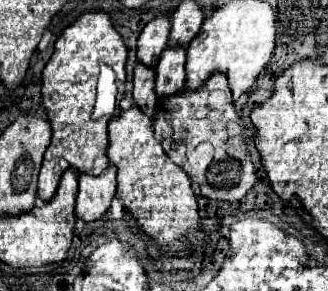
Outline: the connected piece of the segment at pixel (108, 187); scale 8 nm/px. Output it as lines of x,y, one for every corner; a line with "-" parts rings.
111,164
99,176
79,174
79,194
75,204
75,214
79,218
91,222
101,218
103,212
109,210
117,188
115,176
117,176
117,168

